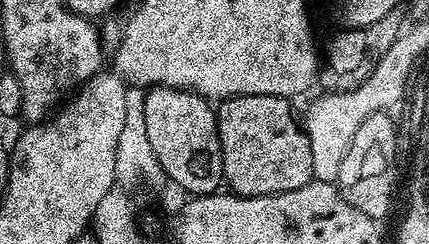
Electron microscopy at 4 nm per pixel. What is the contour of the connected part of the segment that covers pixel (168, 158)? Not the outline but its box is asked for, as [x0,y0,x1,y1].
[144,84,224,196]

